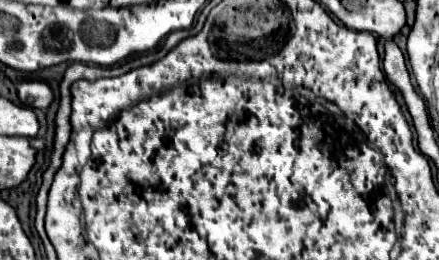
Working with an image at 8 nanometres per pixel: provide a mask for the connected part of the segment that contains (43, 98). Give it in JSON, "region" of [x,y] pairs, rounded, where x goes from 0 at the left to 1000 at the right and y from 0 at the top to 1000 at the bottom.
{"region":[[[66,308],[66,315],[48,315],[39,331],[39,362],[48,400],[66,408],[66,415],[93,415],[107,423],[112,400],[121,392],[121,354],[103,315],[89,308]]]}

